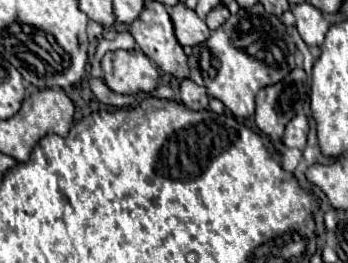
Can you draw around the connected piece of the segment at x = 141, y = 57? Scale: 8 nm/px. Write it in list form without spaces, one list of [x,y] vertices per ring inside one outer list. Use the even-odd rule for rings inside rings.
[[[136,50],[104,54],[102,70],[106,86],[118,94],[152,92],[160,80],[156,64],[144,52]]]

